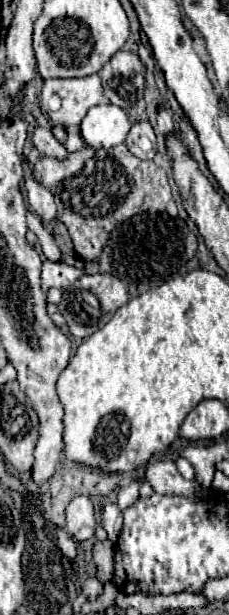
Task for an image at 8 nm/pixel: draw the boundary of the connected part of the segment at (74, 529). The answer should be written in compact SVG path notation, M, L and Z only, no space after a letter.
M87 495L75 497L67 505L67 525L65 525L65 531L75 541L87 541L87 539L95 537L95 527L97 527L97 519L95 519L95 511L93 511L91 499Z

